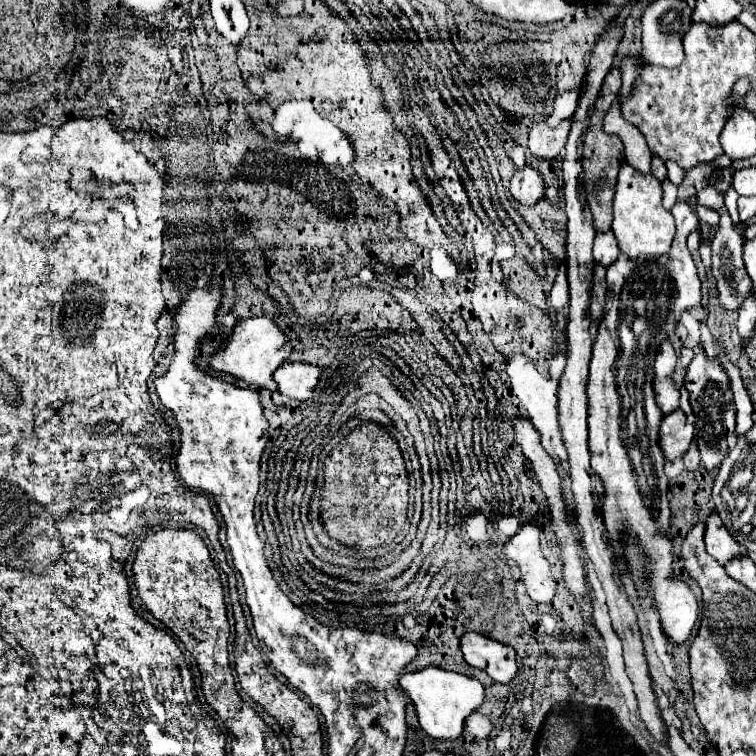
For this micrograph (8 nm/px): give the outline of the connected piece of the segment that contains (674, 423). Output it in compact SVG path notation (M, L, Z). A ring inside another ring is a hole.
M681 409L663 417L659 445L669 461L681 457L689 449L693 437L695 437L695 427L687 423L687 417Z

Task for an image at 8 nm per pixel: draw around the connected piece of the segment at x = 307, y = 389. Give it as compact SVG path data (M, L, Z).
M285 363L273 373L277 391L297 401L307 401L313 397L319 377L321 369L311 363Z

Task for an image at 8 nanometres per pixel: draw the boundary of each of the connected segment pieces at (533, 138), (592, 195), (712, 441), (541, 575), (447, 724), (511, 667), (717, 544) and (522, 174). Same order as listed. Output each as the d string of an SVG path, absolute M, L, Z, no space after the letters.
M563 121L555 129L547 127L545 123L535 123L529 133L529 153L537 159L551 161L563 151L567 135L569 135L569 121Z
M617 65L611 67L611 71L607 73L603 87L599 91L599 97L595 101L595 111L591 117L591 125L589 131L585 135L585 149L583 153L593 153L591 157L585 157L585 193L587 193L587 201L589 201L589 209L593 213L593 227L597 231L611 231L611 199L613 199L613 189L615 189L615 179L619 173L619 167L623 163L623 143L617 135L607 135L603 131L603 117L607 115L611 103L617 97L617 91L621 87L621 71Z
M697 351L685 375L685 389L689 391L689 401L695 413L697 445L701 451L701 465L713 473L723 457L729 453L729 439L735 435L735 403L729 387L729 379L721 369L719 361L707 361L703 351Z
M525 523L515 537L505 543L505 557L515 561L521 571L521 581L527 587L527 595L535 603L549 603L555 595L557 583L551 577L551 565L539 547L539 527Z
M437 667L405 673L399 685L411 697L421 729L433 739L459 739L463 733L465 717L469 717L485 699L485 689L475 677L449 673Z
M465 633L461 637L461 651L471 667L483 669L499 683L509 683L517 675L515 651L481 633Z
M715 511L705 519L705 547L707 547L707 553L715 557L721 565L745 553L745 549L739 547L737 541L729 535L729 531L725 529L723 521Z
M527 165L525 169L515 171L515 175L511 177L509 191L517 203L535 205L537 201L541 201L541 197L545 193L545 181L539 171L535 171L533 167Z

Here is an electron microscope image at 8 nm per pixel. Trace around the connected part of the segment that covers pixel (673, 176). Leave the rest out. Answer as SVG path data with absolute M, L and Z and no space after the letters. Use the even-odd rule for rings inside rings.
M667 161L665 165L667 165L667 171L669 171L669 181L673 185L681 185L683 179L685 179L685 171L675 161Z

